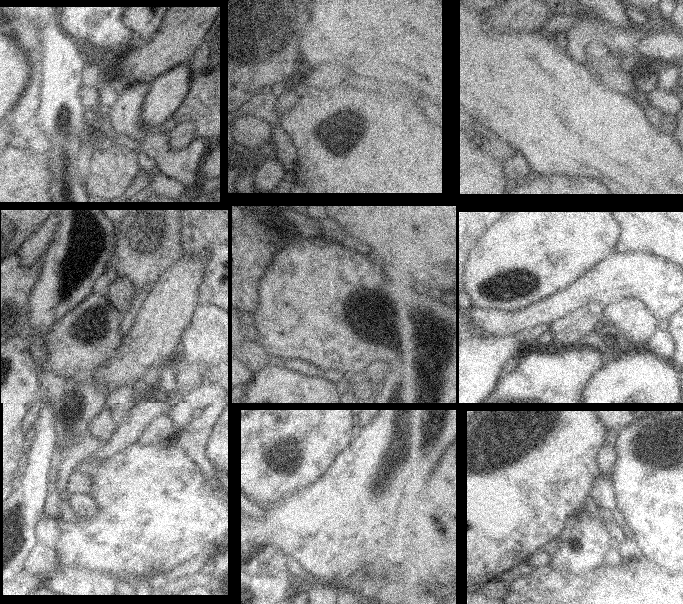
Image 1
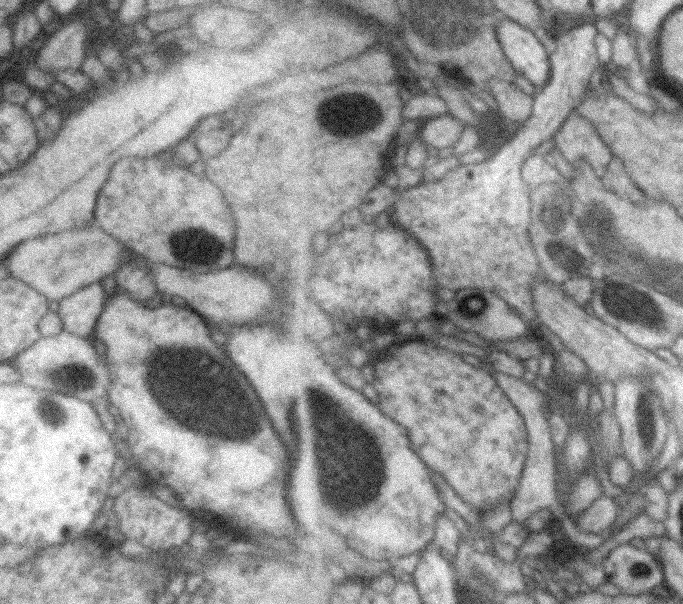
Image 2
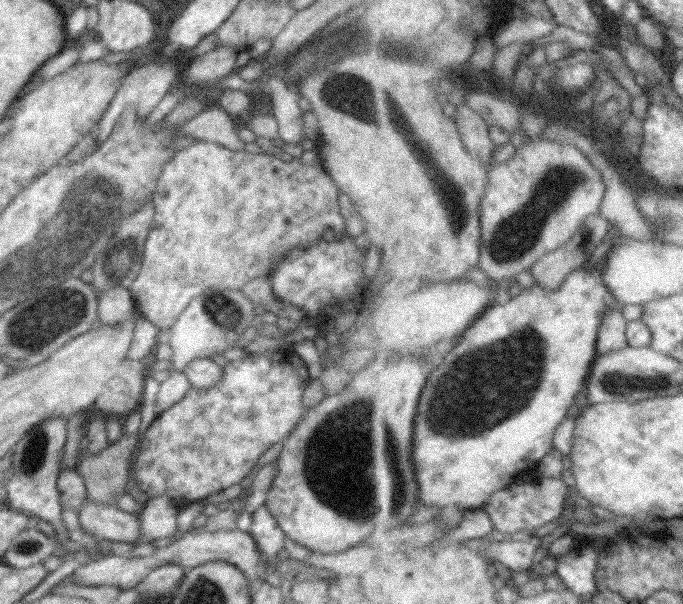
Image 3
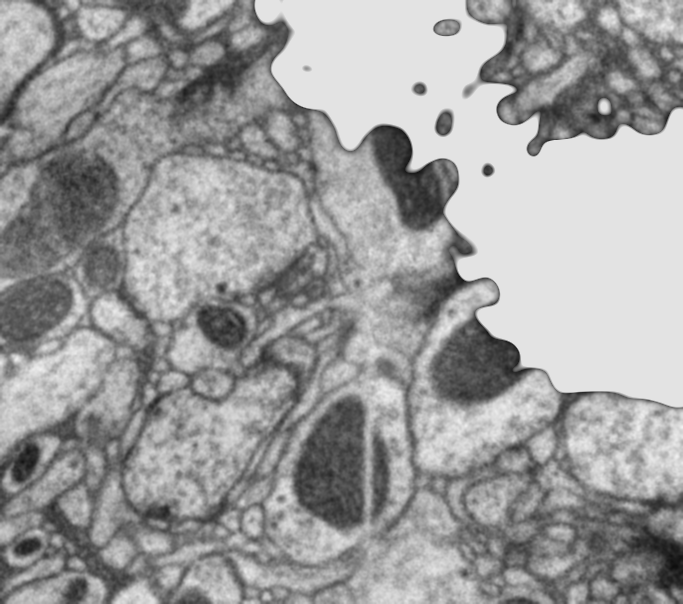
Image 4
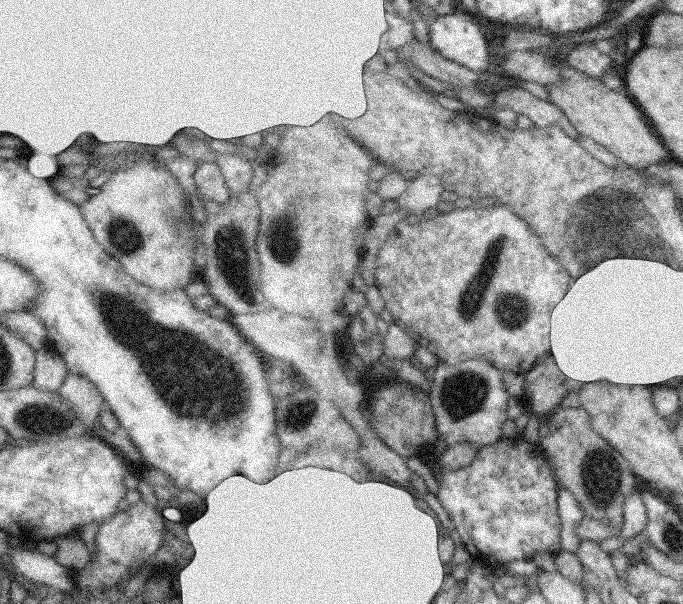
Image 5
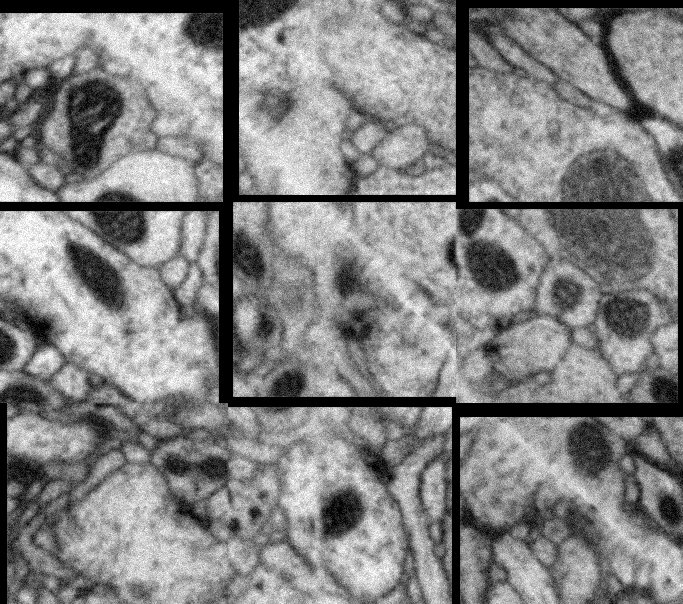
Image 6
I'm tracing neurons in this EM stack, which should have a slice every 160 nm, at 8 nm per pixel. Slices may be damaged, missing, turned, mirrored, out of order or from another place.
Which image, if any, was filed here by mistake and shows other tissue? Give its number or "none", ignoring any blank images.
none

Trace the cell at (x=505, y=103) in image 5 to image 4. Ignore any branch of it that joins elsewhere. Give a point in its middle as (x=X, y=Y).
(x=144, y=76)

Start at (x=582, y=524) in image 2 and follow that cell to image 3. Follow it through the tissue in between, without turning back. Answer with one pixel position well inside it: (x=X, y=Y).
(x=110, y=524)

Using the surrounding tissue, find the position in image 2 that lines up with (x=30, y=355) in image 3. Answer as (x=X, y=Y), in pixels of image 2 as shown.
(x=663, y=350)

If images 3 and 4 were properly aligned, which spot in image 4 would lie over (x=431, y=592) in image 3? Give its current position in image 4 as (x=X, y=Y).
(x=419, y=581)

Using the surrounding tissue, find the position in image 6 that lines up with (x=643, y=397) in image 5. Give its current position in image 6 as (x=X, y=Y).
(x=617, y=370)

